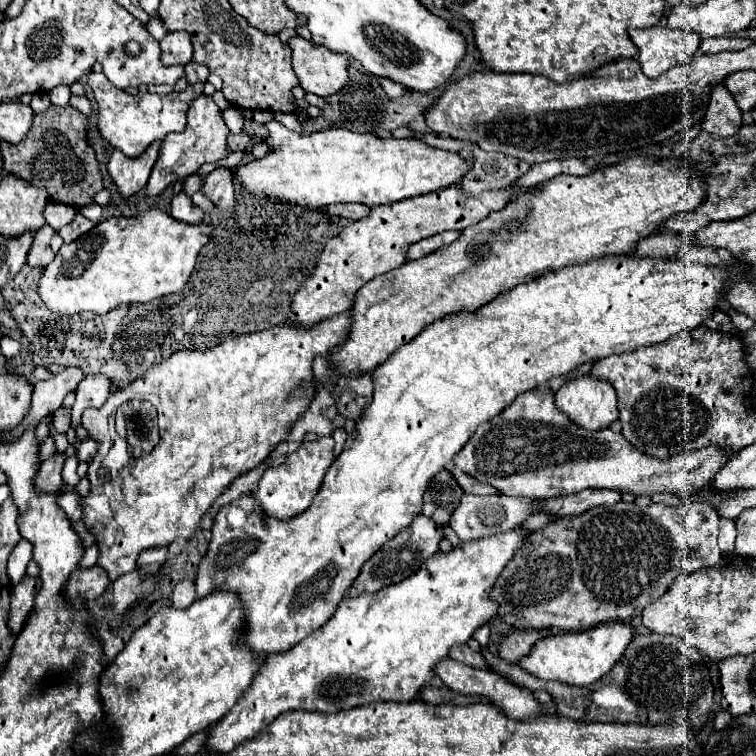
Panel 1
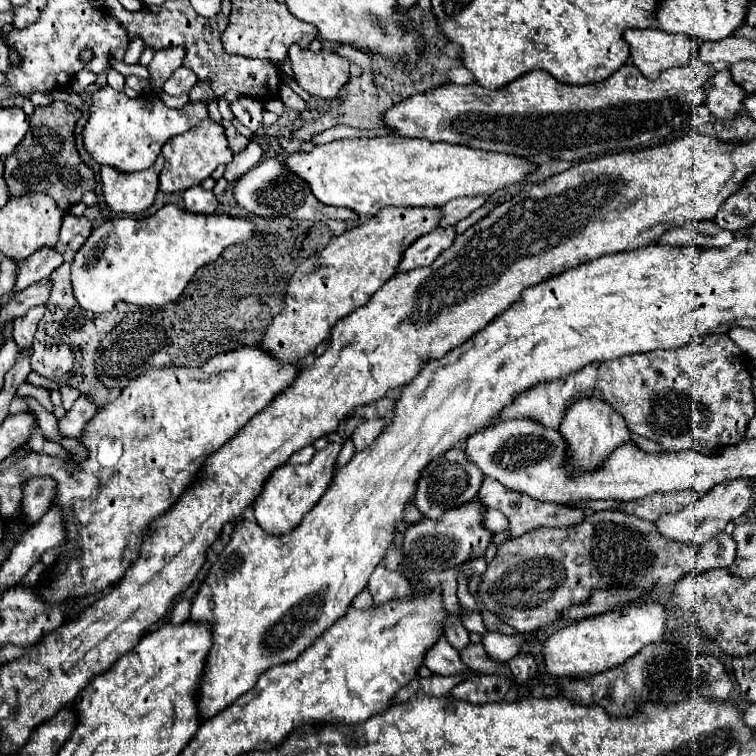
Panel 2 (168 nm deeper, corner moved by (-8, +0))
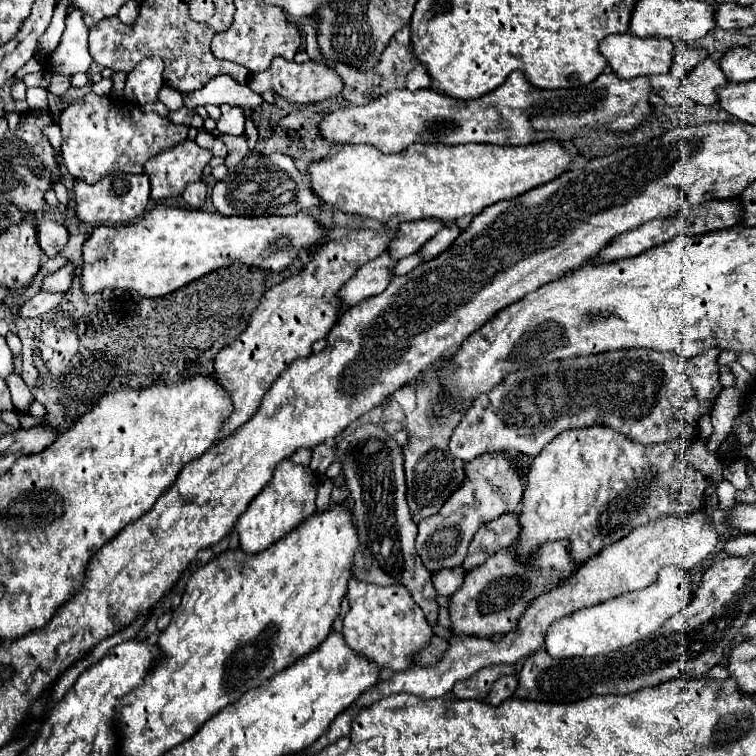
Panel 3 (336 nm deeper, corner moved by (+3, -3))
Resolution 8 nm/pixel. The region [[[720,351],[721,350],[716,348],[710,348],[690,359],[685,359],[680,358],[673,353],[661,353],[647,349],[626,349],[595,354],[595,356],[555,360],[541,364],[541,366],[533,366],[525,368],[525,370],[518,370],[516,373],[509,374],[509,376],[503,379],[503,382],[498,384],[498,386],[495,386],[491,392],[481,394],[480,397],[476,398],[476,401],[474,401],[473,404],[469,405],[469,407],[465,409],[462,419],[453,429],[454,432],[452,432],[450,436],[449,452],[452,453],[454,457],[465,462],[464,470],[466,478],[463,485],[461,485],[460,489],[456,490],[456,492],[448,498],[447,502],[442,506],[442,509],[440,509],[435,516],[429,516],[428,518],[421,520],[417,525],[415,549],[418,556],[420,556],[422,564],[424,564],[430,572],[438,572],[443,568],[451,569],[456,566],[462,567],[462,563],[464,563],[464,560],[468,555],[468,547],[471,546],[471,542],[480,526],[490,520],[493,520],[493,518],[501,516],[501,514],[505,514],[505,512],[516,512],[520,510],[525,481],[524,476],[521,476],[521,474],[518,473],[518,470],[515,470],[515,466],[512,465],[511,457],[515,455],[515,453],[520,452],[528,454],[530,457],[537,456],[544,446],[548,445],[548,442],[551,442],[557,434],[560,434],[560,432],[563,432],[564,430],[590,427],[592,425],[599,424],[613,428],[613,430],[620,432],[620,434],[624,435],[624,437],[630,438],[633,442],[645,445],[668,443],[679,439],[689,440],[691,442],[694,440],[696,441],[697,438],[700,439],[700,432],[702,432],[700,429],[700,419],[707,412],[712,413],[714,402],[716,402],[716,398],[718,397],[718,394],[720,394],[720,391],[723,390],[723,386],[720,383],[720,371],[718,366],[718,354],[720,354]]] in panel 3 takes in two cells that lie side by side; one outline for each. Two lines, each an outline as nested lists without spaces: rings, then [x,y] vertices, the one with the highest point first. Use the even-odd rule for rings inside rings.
[[[710,348],[690,359],[685,359],[680,358],[673,353],[661,353],[647,349],[613,350],[608,353],[595,354],[595,356],[555,360],[541,364],[541,366],[533,366],[525,368],[525,370],[518,370],[516,373],[509,374],[509,376],[503,379],[503,382],[498,384],[498,386],[495,386],[491,392],[481,394],[480,397],[476,398],[476,401],[474,401],[473,404],[465,409],[462,419],[453,429],[454,432],[452,432],[450,436],[449,452],[465,463],[469,463],[476,457],[483,457],[486,453],[499,453],[504,451],[511,456],[515,455],[515,453],[523,452],[524,454],[530,455],[530,457],[535,457],[542,451],[544,446],[547,446],[548,442],[551,442],[551,440],[556,437],[557,434],[560,434],[560,432],[571,428],[590,427],[595,424],[613,428],[613,430],[620,432],[624,437],[628,437],[630,440],[633,440],[633,442],[639,444],[656,445],[677,441],[679,439],[689,440],[691,442],[694,440],[696,441],[697,438],[700,439],[700,432],[702,432],[700,429],[700,419],[707,412],[712,413],[714,402],[716,402],[716,398],[718,397],[718,394],[720,394],[720,391],[723,390],[723,386],[720,383],[720,371],[718,366],[718,354],[720,354],[720,351],[721,350],[716,348]]]
[[[506,451],[486,453],[483,457],[465,463],[466,478],[460,489],[448,498],[435,516],[429,516],[418,523],[415,549],[427,570],[438,572],[443,568],[462,567],[468,555],[468,547],[480,526],[505,512],[520,510],[525,481],[524,476],[512,465],[511,457]]]

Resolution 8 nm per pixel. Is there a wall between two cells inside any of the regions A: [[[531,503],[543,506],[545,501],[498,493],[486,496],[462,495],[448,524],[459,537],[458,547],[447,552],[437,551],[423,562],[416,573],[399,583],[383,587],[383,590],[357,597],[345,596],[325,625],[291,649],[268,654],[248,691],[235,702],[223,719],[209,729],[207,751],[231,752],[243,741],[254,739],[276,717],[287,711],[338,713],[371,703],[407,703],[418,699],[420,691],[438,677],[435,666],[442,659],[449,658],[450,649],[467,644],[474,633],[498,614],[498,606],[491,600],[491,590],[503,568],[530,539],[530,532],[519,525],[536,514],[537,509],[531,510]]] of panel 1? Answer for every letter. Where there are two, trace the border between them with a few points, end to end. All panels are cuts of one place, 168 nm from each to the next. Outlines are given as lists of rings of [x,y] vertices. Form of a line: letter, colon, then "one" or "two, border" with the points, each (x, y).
A: two, border (518, 527), (502, 530), (486, 537), (460, 542)

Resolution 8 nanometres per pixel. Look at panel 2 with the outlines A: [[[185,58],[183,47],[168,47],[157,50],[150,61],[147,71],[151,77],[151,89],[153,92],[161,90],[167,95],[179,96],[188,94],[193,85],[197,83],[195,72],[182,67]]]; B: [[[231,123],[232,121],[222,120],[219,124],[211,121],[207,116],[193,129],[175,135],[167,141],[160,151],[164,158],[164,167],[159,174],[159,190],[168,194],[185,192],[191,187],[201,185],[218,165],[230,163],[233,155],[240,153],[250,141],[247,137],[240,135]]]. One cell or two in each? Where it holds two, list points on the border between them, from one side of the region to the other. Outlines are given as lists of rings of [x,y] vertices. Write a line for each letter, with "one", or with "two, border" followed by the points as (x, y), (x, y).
A: two, border (182, 67), (177, 68), (164, 81), (162, 89)
B: two, border (220, 124), (224, 130), (228, 147), (233, 154)

